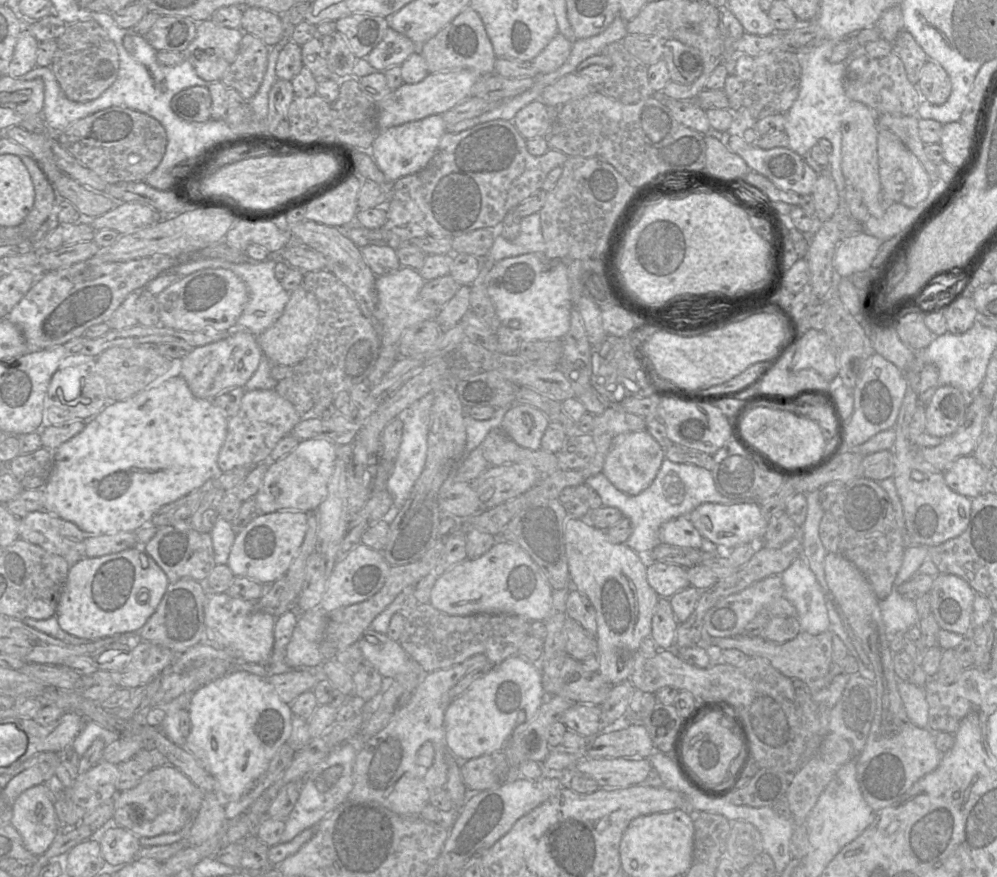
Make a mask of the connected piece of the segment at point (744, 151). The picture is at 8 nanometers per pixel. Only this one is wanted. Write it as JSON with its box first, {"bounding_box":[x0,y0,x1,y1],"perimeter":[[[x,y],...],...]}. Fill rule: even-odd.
{"bounding_box":[728,129,818,196],"perimeter":[[[734,129],[728,134],[729,149],[739,155],[748,165],[750,170],[768,178],[778,188],[792,191],[800,196],[811,195],[818,179],[818,174],[808,165],[806,160],[790,148],[761,149],[749,145],[742,137],[740,129]]]}

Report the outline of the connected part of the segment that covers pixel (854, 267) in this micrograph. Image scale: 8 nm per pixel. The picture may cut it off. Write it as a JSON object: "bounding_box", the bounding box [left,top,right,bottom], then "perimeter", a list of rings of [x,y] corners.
{"bounding_box":[834,232,883,278],"perimeter":[[[862,232],[840,241],[834,255],[837,278],[850,278],[856,273],[870,270],[883,241]]]}

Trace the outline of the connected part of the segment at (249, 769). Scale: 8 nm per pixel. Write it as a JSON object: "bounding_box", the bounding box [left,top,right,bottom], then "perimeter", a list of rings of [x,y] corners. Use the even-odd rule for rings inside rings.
{"bounding_box":[185,671,292,801],"perimeter":[[[229,671],[197,689],[189,705],[191,731],[185,738],[190,751],[215,778],[224,801],[238,801],[269,766],[292,731],[290,705],[283,702],[267,678]]]}

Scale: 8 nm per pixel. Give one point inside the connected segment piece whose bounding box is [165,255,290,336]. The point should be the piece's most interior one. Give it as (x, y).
(267, 299)

